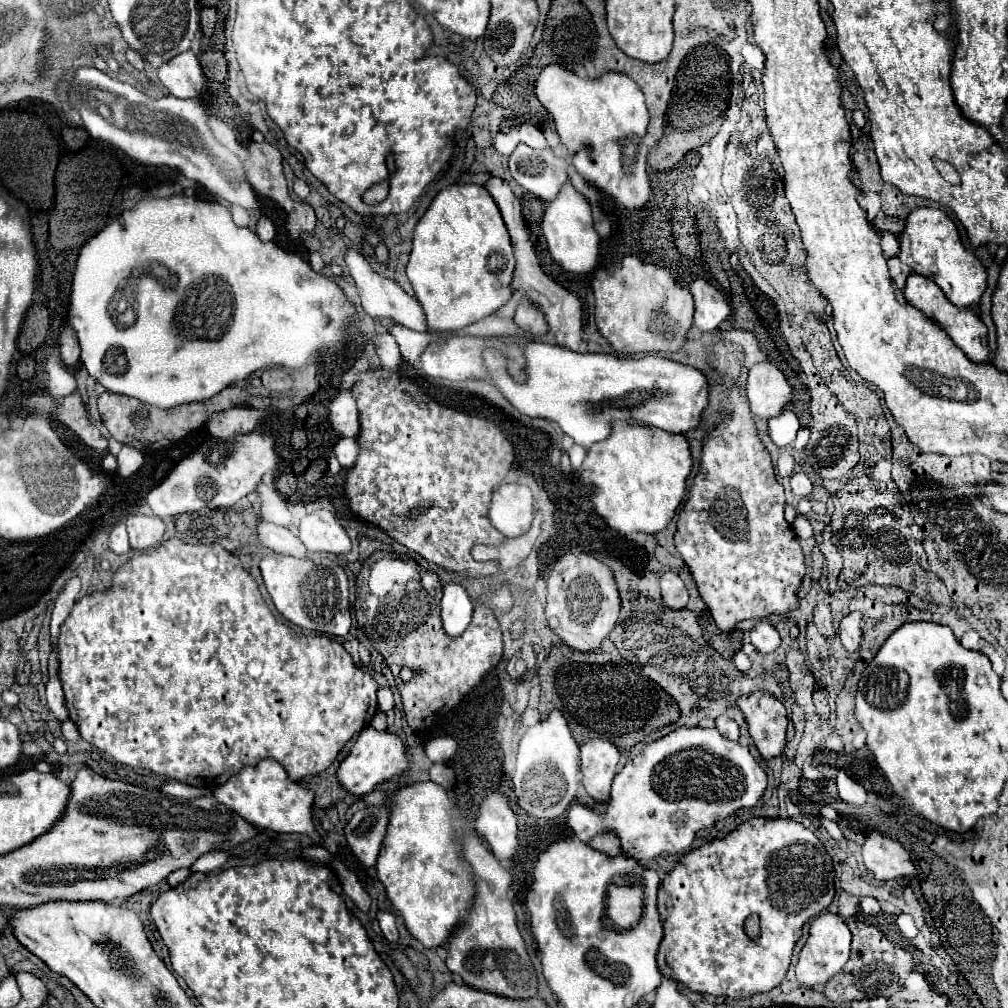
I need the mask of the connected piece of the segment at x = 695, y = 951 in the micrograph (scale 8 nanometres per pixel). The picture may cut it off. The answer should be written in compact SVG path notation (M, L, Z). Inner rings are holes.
M751 818L749 822L743 822L737 826L737 830L733 830L731 834L727 834L721 840L713 840L697 850L687 852L681 862L663 878L661 886L659 886L659 898L657 898L657 908L659 908L659 916L661 916L661 924L663 924L663 940L659 944L659 954L657 954L657 964L663 976L669 976L671 980L677 980L681 984L685 984L691 992L699 992L699 994L713 994L713 996L723 996L723 998L751 998L759 992L769 992L775 986L779 986L789 970L791 964L791 956L793 956L793 948L795 942L801 938L801 928L803 924L817 916L819 912L823 912L835 894L835 886L833 886L833 878L835 878L835 870L833 870L833 862L831 856L827 854L825 846L821 844L821 840L807 830L805 826L799 826L795 820L783 820L783 818ZM757 914L761 920L761 934L757 940L749 938L745 934L745 920L747 916Z

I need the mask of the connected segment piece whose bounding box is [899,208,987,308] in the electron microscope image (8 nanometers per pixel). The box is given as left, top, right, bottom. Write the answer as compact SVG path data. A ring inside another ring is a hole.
M915 208L905 220L905 230L901 232L899 244L899 260L907 264L913 272L929 276L945 292L949 302L953 302L959 308L979 304L979 298L987 286L987 272L977 256L965 252L959 240L957 226L943 210Z

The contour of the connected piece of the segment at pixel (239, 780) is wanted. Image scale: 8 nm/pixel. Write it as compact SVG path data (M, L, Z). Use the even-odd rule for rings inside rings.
M261 760L259 764L245 768L237 776L229 778L223 786L219 786L213 794L221 804L225 804L259 829L268 829L276 833L307 834L311 838L317 838L315 842L319 842L319 834L311 820L313 792L295 784L287 776L285 768L275 760Z

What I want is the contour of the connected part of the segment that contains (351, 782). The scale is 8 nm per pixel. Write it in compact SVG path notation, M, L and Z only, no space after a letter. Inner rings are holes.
M367 726L359 732L359 736L357 736L353 748L349 750L347 758L339 764L337 780L349 794L363 796L363 794L371 792L379 782L401 776L401 772L405 768L407 768L407 756L405 756L405 748L403 748L401 738L397 734L379 732L371 726Z

